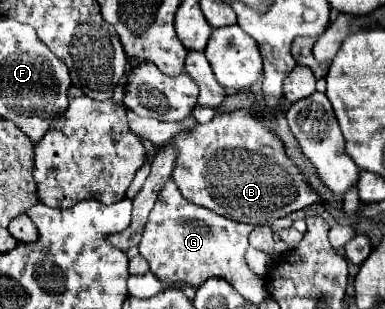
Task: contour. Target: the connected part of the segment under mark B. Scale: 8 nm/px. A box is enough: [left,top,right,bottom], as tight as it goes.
[168,109,308,225]

